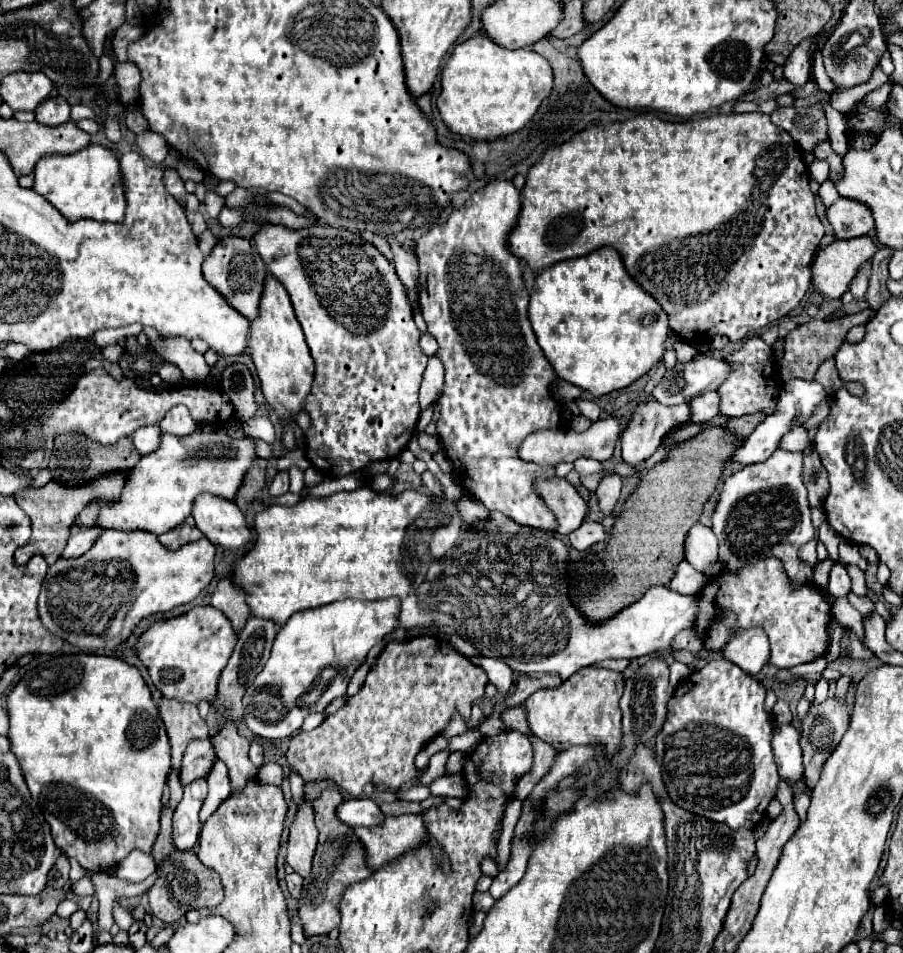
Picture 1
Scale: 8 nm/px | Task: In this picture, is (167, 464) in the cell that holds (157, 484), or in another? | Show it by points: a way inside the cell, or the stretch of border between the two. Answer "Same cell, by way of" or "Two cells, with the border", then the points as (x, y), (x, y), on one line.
Same cell, by way of (157, 469)

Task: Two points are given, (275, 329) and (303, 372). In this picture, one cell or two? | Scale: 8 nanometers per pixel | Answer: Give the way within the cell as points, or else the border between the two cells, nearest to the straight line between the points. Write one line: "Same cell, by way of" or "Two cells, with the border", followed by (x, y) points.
Same cell, by way of (297, 350)

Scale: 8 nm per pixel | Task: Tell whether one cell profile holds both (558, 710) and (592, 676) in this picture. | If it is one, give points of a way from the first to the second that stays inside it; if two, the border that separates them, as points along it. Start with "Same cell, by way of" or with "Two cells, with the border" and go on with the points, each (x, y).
Same cell, by way of (579, 694)

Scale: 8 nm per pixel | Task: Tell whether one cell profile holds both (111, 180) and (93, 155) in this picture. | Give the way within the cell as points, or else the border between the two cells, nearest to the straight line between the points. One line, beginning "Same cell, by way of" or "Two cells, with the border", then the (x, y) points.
Same cell, by way of (108, 166)

